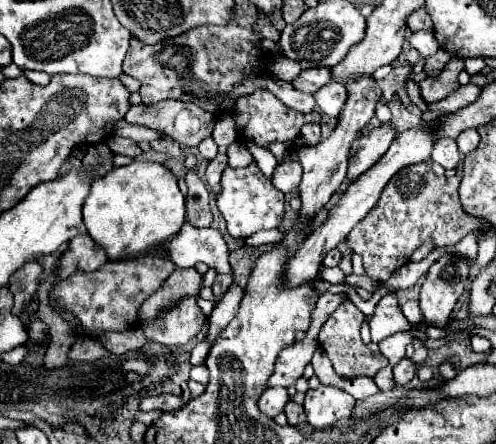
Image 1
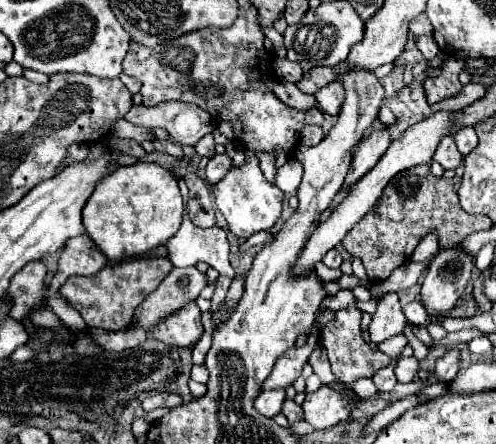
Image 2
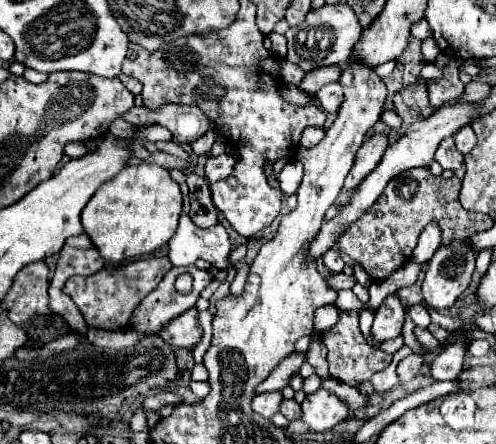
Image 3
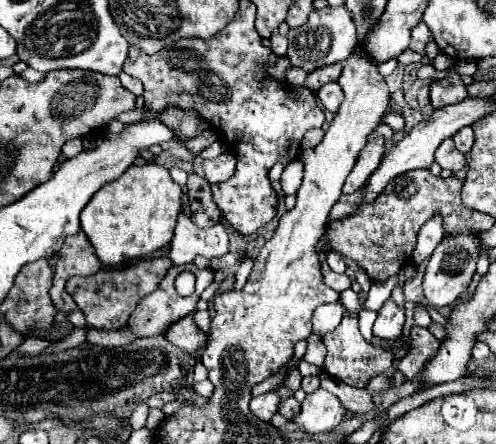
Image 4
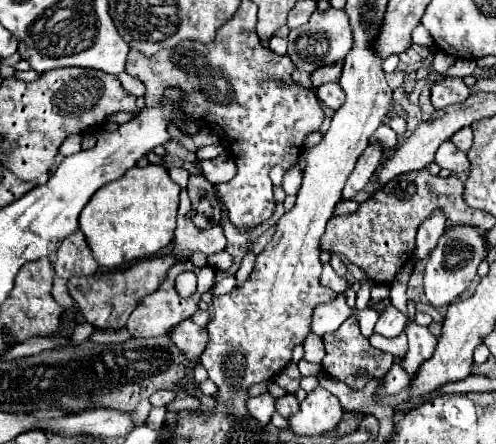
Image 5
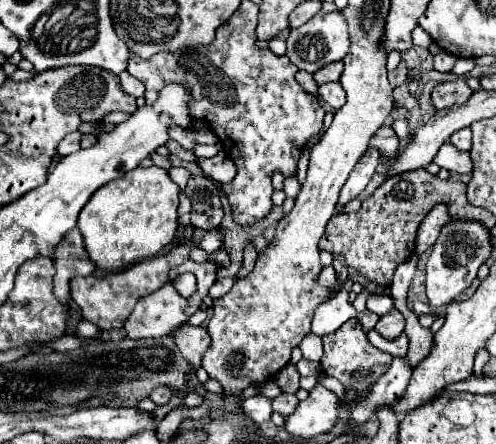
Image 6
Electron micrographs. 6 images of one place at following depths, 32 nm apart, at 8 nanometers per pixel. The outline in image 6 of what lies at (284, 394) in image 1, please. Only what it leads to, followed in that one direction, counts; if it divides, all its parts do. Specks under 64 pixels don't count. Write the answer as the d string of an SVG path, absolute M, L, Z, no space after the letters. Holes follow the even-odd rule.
M266 396L246 398L242 402L242 408L244 408L244 414L254 422L266 422L266 420L270 420L270 414L274 412L272 410L272 400L266 398Z

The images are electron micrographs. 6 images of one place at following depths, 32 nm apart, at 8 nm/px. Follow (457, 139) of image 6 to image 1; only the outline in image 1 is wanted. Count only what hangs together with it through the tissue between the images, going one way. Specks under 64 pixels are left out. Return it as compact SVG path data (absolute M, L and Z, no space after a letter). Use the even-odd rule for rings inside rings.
M464 130L464 132L458 136L458 140L456 140L456 144L458 144L458 148L460 148L462 154L472 152L472 150L478 146L478 142L480 142L478 130Z

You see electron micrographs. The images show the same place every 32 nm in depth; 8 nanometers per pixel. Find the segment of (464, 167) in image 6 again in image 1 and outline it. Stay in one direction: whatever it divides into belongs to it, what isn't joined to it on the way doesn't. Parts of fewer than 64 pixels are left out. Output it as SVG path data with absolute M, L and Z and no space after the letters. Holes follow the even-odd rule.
M440 138L440 140L436 140L430 158L432 158L432 162L442 164L444 168L456 168L460 162L460 152L458 152L458 146L454 140Z

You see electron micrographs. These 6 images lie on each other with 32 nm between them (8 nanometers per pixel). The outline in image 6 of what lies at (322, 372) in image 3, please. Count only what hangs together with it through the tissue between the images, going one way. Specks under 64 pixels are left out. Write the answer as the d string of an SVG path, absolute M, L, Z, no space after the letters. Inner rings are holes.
M308 334L308 336L302 340L300 348L302 348L304 358L306 358L306 360L312 360L312 362L318 362L324 354L322 338L316 336L316 334Z

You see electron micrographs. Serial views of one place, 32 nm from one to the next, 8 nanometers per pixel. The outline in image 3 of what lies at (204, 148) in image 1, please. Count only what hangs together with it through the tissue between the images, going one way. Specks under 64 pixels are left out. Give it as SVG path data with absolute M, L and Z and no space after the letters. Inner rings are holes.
M210 130L208 134L204 134L200 140L196 140L196 142L190 144L190 146L192 146L192 150L194 150L196 154L208 154L210 148L212 148L212 144L214 144L214 140L216 140L216 132Z

